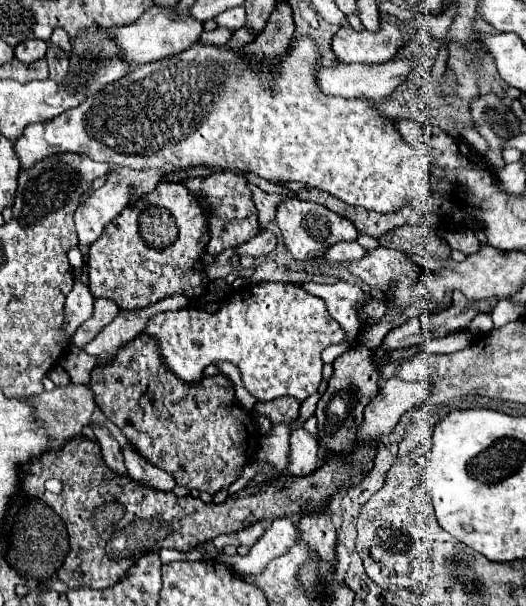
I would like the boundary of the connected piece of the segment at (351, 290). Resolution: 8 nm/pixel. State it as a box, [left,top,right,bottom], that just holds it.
[306,282,368,362]

